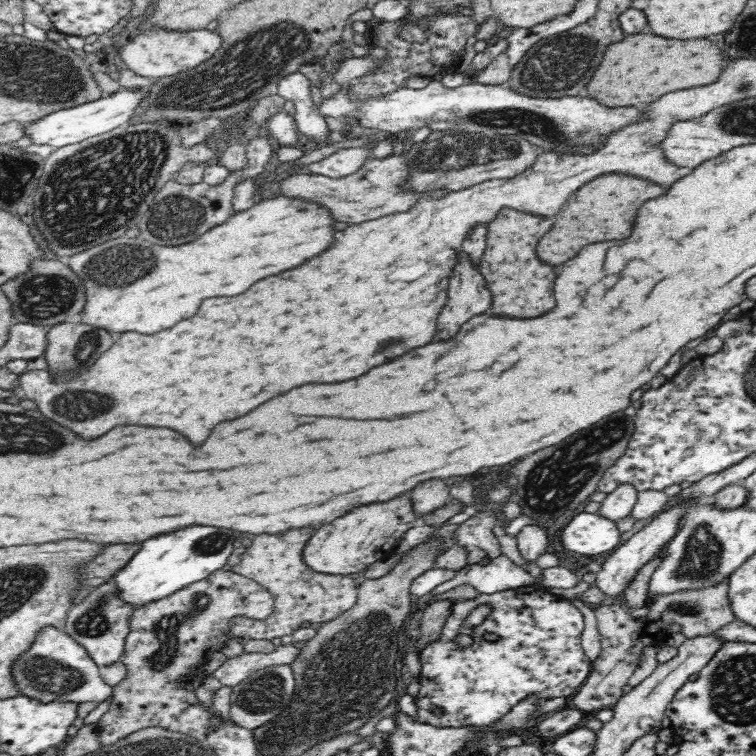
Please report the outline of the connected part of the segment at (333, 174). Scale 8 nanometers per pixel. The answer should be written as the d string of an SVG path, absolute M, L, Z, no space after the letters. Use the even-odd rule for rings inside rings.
M346 148L320 162L307 165L307 168L314 174L328 178L344 178L358 172L370 157L371 154L366 149Z

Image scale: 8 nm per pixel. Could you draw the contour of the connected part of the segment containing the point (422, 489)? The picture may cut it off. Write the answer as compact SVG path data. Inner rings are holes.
M440 478L424 480L412 488L410 498L414 500L414 510L418 512L418 516L422 517L447 504L446 500L450 500L448 484Z

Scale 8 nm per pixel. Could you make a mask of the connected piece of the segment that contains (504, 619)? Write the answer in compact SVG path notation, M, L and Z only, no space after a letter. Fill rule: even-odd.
M540 585L502 590L491 596L478 593L473 598L452 600L450 614L441 630L441 640L424 648L419 654L421 671L418 681L421 688L415 698L418 713L423 722L436 727L488 727L500 722L506 714L512 712L514 706L528 698L535 698L538 706L558 696L571 698L588 678L592 666L592 661L581 647L584 627L582 613L575 606L570 605L566 598L554 595ZM482 602L493 604L492 615L473 629L462 627L466 615ZM460 634L472 637L474 644L465 649L458 647L452 639ZM486 634L494 634L498 640L487 640Z

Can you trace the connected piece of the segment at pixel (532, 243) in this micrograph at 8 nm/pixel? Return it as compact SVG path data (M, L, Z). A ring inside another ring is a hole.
M502 208L488 224L486 250L480 258L482 274L488 280L492 292L492 312L514 318L540 316L554 308L554 278L556 272L550 264L544 264L536 256L538 240L552 228L552 218L520 212L514 208Z

